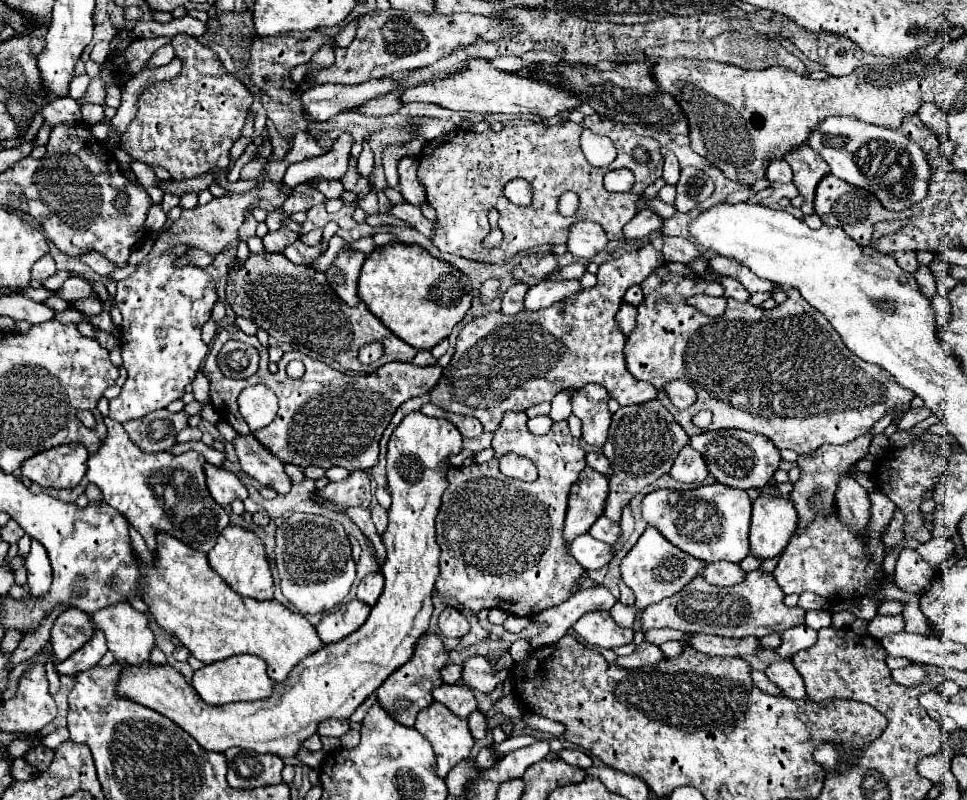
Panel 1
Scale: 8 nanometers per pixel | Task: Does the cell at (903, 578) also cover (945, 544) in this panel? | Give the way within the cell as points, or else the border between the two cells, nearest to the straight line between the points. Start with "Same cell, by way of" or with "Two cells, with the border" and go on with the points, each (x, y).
Two cells, with the border (916, 549), (918, 556), (923, 557), (934, 568)

